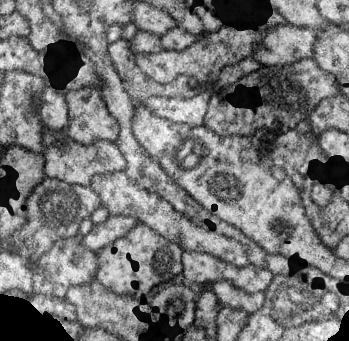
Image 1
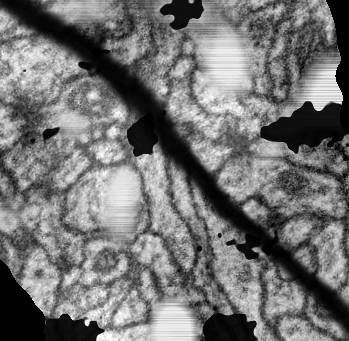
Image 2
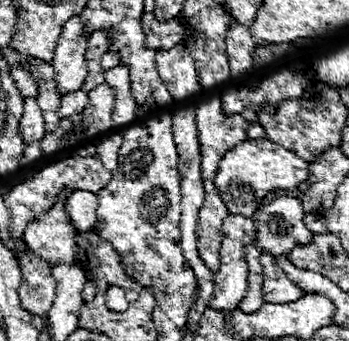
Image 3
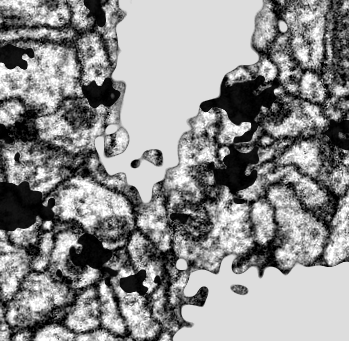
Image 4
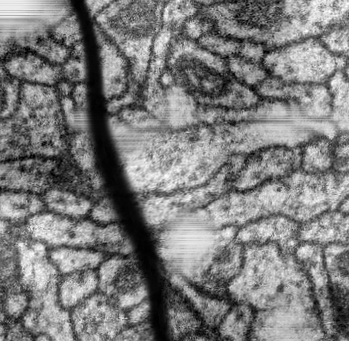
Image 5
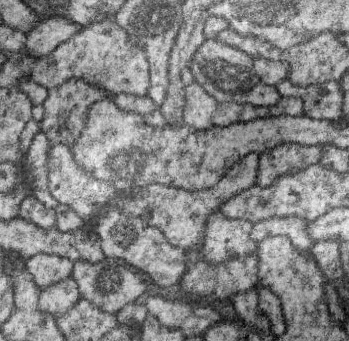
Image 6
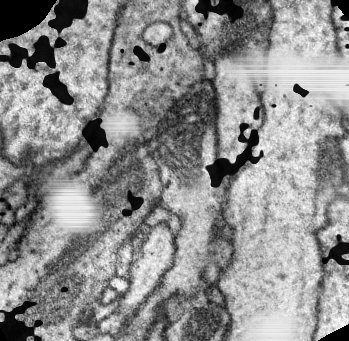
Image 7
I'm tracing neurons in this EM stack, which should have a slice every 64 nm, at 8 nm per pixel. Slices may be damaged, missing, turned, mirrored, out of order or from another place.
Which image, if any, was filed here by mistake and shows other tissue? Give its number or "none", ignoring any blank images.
7

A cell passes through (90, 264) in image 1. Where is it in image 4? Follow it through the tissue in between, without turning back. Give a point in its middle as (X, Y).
(30, 168)

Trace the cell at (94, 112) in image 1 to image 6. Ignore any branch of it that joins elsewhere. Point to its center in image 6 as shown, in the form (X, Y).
(284, 159)

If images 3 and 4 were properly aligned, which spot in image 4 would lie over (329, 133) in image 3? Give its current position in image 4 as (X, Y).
(13, 168)

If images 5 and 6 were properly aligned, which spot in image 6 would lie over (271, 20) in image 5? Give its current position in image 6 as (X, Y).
(287, 16)

